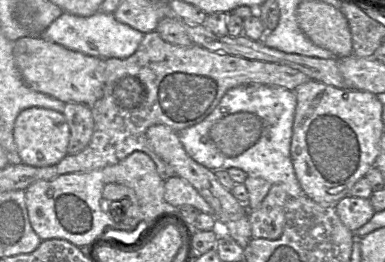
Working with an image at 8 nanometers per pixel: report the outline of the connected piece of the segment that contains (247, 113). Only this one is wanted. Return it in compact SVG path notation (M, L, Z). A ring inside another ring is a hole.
M267 85L228 90L216 108L201 122L178 132L187 154L210 170L235 167L248 176L280 184L289 197L306 196L297 180L290 147L297 99L294 91Z

